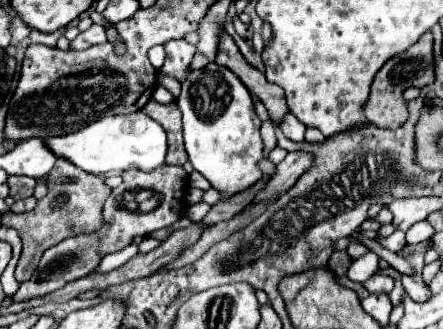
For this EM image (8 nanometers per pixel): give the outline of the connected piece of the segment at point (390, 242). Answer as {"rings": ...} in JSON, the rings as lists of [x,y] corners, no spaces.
{"rings":[[[396,229],[390,237],[386,237],[386,239],[378,239],[378,243],[380,243],[382,247],[386,247],[386,249],[398,253],[398,251],[406,245],[406,241],[404,241],[404,231],[398,231],[398,229]]]}

